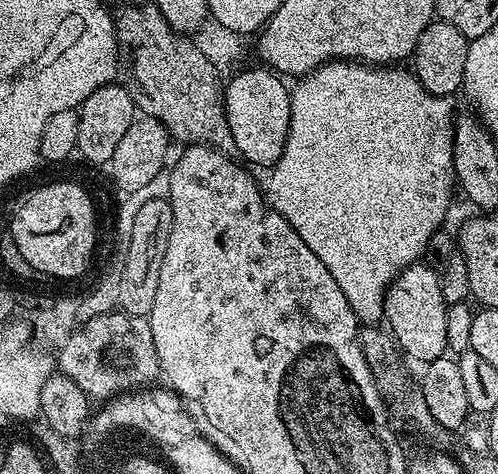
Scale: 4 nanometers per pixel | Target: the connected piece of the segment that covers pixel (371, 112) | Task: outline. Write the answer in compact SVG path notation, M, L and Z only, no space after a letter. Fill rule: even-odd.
M327 61L319 69L314 69L305 77L297 78L296 84L290 89L290 126L288 127L288 139L284 143L284 151L280 159L269 170L270 193L268 189L268 204L276 210L308 243L312 255L328 267L332 279L344 291L344 299L352 307L359 322L378 323L384 317L384 298L387 287L403 273L408 266L415 264L425 254L428 239L438 229L443 228L442 220L450 209L450 192L455 192L456 178L454 175L454 101L449 97L437 97L428 91L424 91L421 83L414 78L413 72L406 67L375 67L356 61Z

